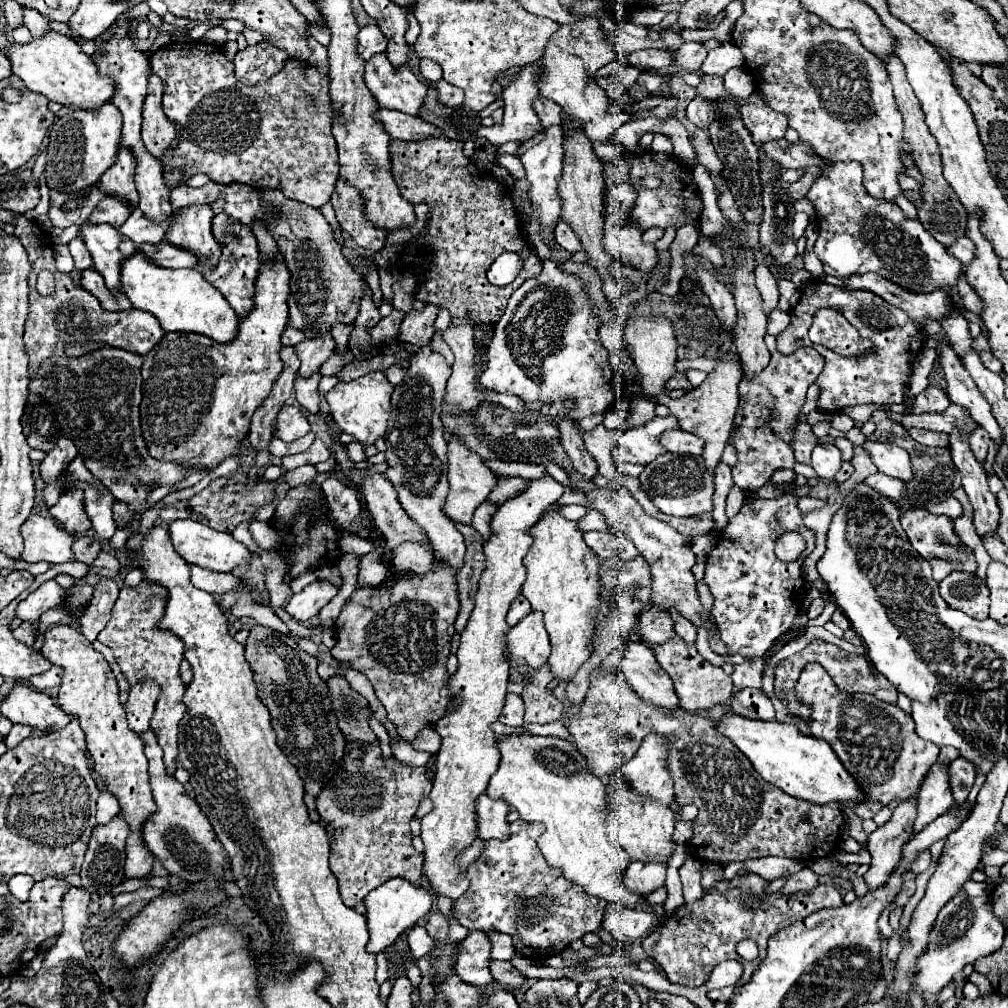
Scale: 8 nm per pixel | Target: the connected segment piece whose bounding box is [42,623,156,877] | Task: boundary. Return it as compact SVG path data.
M54 623L44 633L42 655L54 663L64 667L64 677L58 693L58 705L62 711L70 715L78 715L80 727L86 733L88 751L94 757L96 771L106 779L108 791L114 793L120 801L120 815L124 815L130 825L132 835L126 839L126 877L146 877L152 871L154 857L144 847L140 837L142 823L156 811L156 803L152 799L150 783L148 783L148 761L144 757L144 741L138 733L134 733L126 723L124 705L118 701L118 685L112 669L102 653L98 653L92 643L82 635L80 629L72 625Z

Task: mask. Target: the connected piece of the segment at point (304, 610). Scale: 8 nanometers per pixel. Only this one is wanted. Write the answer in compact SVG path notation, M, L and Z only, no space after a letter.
M314 581L306 585L300 593L292 595L292 599L286 603L286 611L296 621L308 621L310 617L316 617L320 609L338 593L338 587L334 587L328 581Z

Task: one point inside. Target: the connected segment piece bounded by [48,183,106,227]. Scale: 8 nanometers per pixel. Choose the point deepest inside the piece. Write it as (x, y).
(65, 210)

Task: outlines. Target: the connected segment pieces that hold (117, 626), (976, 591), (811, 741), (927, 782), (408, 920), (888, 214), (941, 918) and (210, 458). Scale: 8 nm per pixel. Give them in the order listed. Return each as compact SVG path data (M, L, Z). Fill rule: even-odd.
M142 581L138 587L122 587L120 589L120 597L112 609L112 617L108 621L108 625L98 633L98 641L108 645L114 651L116 663L122 669L128 685L136 685L140 681L146 679L154 679L160 685L160 699L156 703L156 711L152 717L152 729L158 737L160 747L164 749L164 763L166 763L166 771L170 775L174 775L176 765L174 765L174 757L178 755L178 723L186 711L184 703L182 703L182 695L186 691L186 685L180 679L178 667L184 659L184 641L176 639L170 631L162 631L158 627L158 619L164 617L164 603L168 601L168 591L164 591L164 587L154 585L154 583L146 583ZM148 595L164 595L162 603L160 599L152 605L146 607L144 605L144 597Z
M978 577L940 581L944 601L974 619L988 617L988 587Z
M730 715L720 719L718 727L720 733L724 733L752 761L754 769L764 781L776 785L796 799L804 799L816 805L828 805L834 801L860 803L860 799L864 799L864 791L860 791L860 785L844 769L830 743L800 733L794 723L754 721L740 715Z
M936 759L932 771L924 777L920 785L920 805L916 817L916 833L922 831L936 815L948 811L956 801L952 799L952 787L948 787L948 763Z
M392 877L386 883L382 883L380 887L372 889L364 899L368 931L370 931L368 951L380 953L388 945L392 945L402 931L414 927L422 917L428 915L434 897L436 897L436 893L432 893L430 887L416 887L414 883L408 883L402 877Z
M856 161L834 163L832 169L822 173L810 187L808 201L814 203L818 239L814 253L824 263L824 271L830 273L880 273L886 279L916 291L936 291L942 285L956 285L962 263L948 255L948 249L932 239L918 219L908 219L896 203L876 201L862 185L862 167Z
M956 895L942 909L930 931L930 943L916 959L918 973L910 977L910 983L916 991L936 995L944 989L956 973L964 969L966 963L974 963L978 957L994 953L1004 939L1004 927L998 917L992 913L992 905L988 897L962 897Z
M280 255L270 261L262 261L256 279L254 307L246 317L240 317L240 329L232 343L216 343L204 335L172 331L166 333L164 339L144 355L140 423L152 457L162 461L178 459L192 467L212 469L228 455L238 453L238 443L250 429L252 413L268 397L276 377L282 371L282 359L278 357L278 351L282 347L280 337L288 325L288 279L288 267L284 267L284 259L280 259Z

